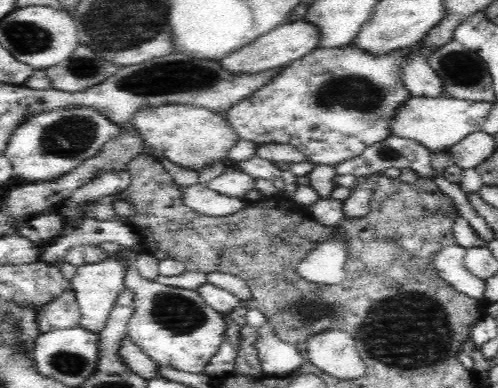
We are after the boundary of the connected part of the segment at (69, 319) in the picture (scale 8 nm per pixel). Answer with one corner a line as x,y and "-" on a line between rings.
73,292
57,295
39,307
38,324
42,333
79,325
80,310

